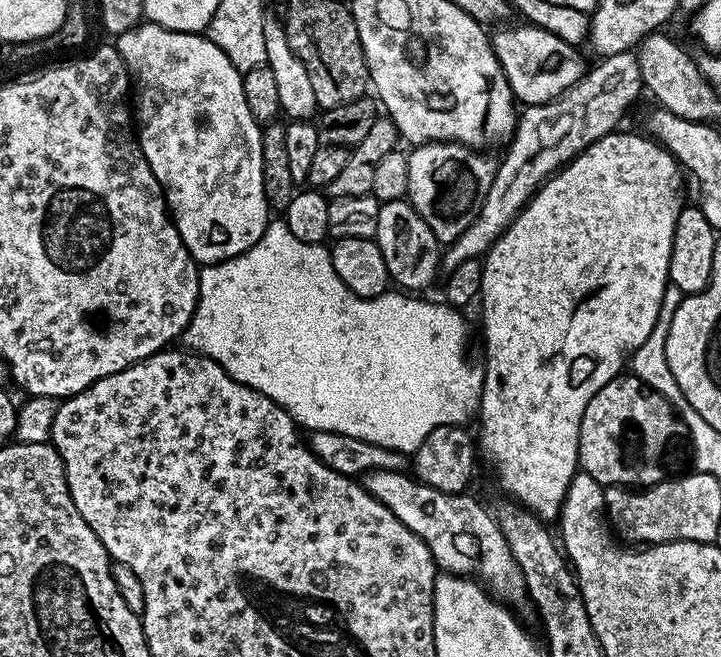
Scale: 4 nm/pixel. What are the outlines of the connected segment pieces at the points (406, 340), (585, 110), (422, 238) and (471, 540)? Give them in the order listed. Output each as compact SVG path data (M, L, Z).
M276 218L269 223L262 238L258 238L258 242L250 246L250 250L229 260L206 264L200 268L198 302L191 322L184 327L183 347L199 352L201 356L209 356L223 366L238 383L266 394L266 398L285 408L301 429L350 434L350 438L362 438L366 442L395 452L412 454L418 446L422 446L422 442L426 442L428 435L438 426L467 425L467 420L471 416L473 419L479 413L480 395L484 389L483 371L479 367L472 368L471 362L468 361L468 324L464 321L465 313L447 302L435 304L432 300L419 300L418 297L420 296L405 294L400 290L389 290L374 298L355 296L342 282L342 278L334 274L332 253L324 244L298 242L298 238L294 238L294 234L290 234L290 230L284 225L283 219Z
M629 50L623 52L622 54L614 54L613 56L603 57L599 62L600 64L592 64L591 67L587 69L587 72L584 73L584 76L580 80L569 83L567 87L563 89L559 94L553 95L550 100L544 104L530 105L523 109L524 113L519 113L518 119L514 124L514 131L511 133L510 139L507 141L508 144L508 153L504 157L499 157L498 163L496 165L496 172L492 175L492 181L490 182L490 190L486 190L486 198L482 202L482 206L478 210L478 214L474 218L474 222L470 222L470 226L466 226L466 230L461 234L460 237L453 244L447 245L442 252L442 264L445 269L450 270L454 266L458 266L462 262L467 260L475 260L477 258L483 257L484 253L492 247L493 242L510 226L510 222L514 222L514 218L523 210L524 205L532 199L532 196L536 193L537 188L544 183L545 180L550 176L555 176L565 164L569 164L576 156L579 156L584 149L589 148L594 142L601 140L603 136L608 136L611 132L617 131L621 127L620 119L624 116L624 111L639 98L640 92L642 96L642 85L640 83L640 67L636 61L635 51Z
M407 199L383 201L374 215L374 239L386 259L389 277L395 283L397 281L401 289L421 291L420 288L426 287L433 280L437 268L440 268L439 241L436 241L425 220L417 214Z
M374 470L362 477L366 491L382 506L386 506L430 550L437 569L441 573L475 578L491 595L508 606L517 606L529 599L522 570L496 524L495 515L488 512L464 492L443 492L421 484L405 471Z

